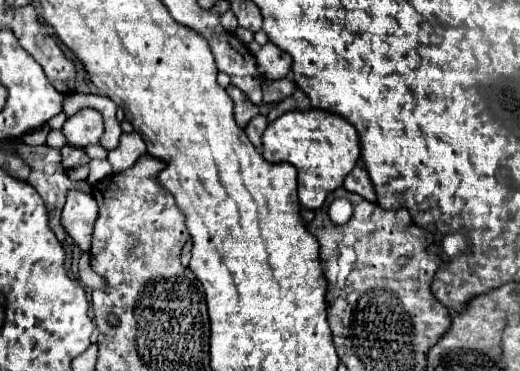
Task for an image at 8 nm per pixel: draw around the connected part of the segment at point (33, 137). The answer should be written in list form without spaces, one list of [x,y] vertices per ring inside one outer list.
[[[42,125],[40,129],[26,133],[26,137],[22,137],[22,139],[24,139],[26,145],[44,145],[44,143],[46,143],[46,135],[48,135],[48,131],[50,131],[50,127]]]

